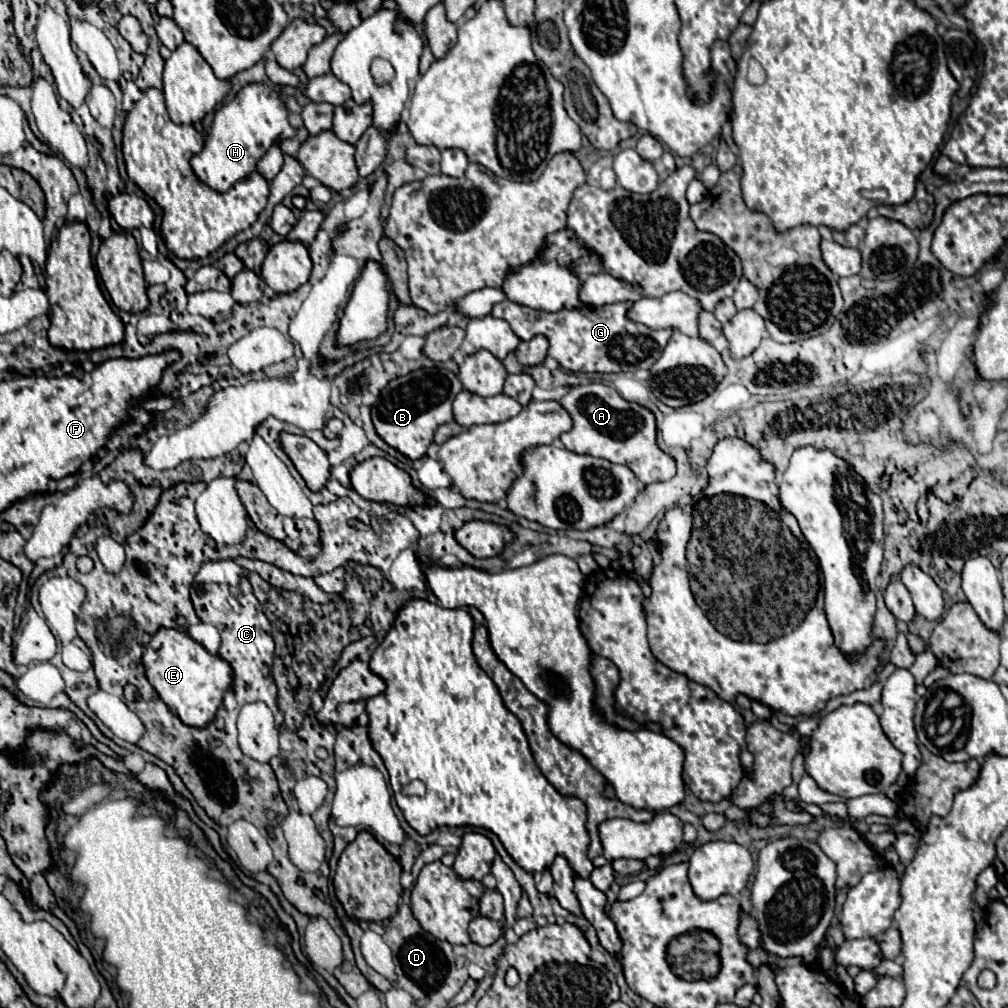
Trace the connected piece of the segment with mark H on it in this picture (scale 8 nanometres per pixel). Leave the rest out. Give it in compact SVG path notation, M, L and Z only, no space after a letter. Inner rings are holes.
M248 83L244 85L236 97L224 103L212 119L208 135L204 139L204 147L190 159L190 167L194 169L198 181L208 185L218 193L226 193L234 183L248 179L258 161L266 155L272 145L282 143L284 139L296 137L296 127L288 121L288 107L284 105L278 91L274 91L266 83Z

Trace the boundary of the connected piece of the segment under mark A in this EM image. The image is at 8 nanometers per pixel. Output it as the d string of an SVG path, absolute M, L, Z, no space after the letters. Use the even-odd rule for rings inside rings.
M602 383L578 385L572 387L558 403L568 411L574 423L568 433L560 435L560 441L568 451L626 465L644 485L668 481L676 473L672 457L668 457L656 445L654 415L648 409L622 399L612 387L606 387Z

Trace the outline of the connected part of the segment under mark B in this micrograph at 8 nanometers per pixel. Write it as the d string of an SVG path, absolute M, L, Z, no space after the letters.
M444 367L418 369L408 373L406 377L398 377L388 385L388 397L384 403L374 403L372 407L372 423L376 433L396 451L414 459L426 455L428 445L432 443L432 435L438 425L454 421L452 417L452 401L462 391L458 377Z

